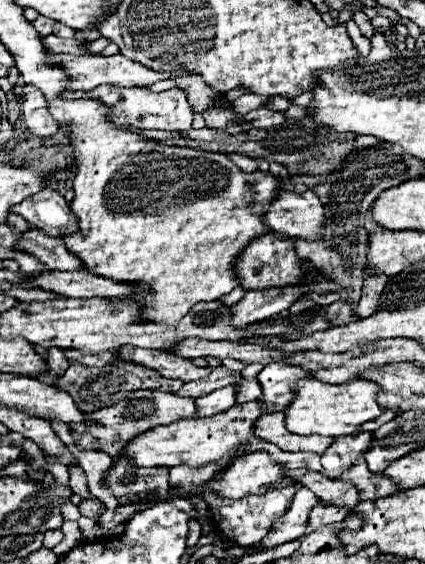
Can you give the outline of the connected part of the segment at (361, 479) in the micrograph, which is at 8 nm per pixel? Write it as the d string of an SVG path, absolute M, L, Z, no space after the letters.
M360 458L360 460L354 464L352 470L348 470L348 472L344 472L344 474L340 476L340 480L352 482L352 484L358 488L362 500L386 498L386 496L396 494L396 492L398 492L396 482L394 482L394 480L386 480L386 478L388 478L388 476L384 476L384 474L374 474L374 472L370 472L364 458Z

